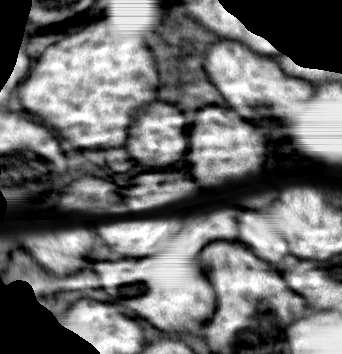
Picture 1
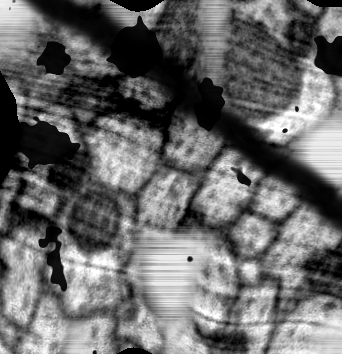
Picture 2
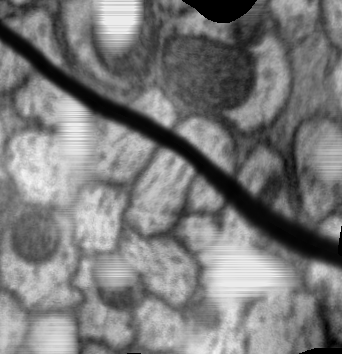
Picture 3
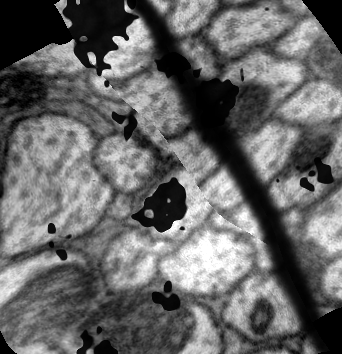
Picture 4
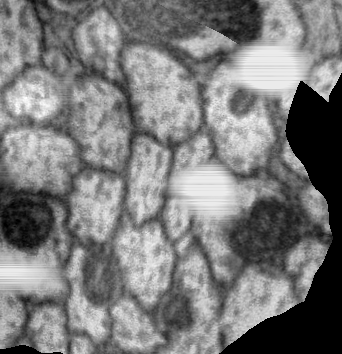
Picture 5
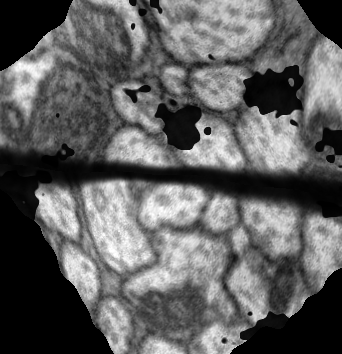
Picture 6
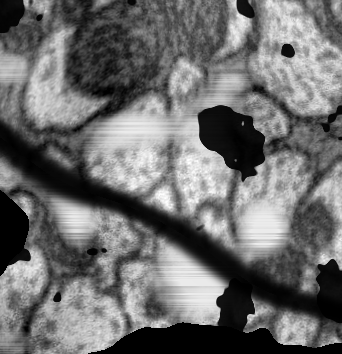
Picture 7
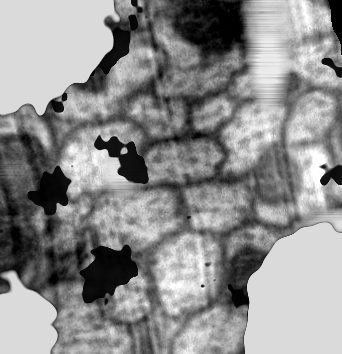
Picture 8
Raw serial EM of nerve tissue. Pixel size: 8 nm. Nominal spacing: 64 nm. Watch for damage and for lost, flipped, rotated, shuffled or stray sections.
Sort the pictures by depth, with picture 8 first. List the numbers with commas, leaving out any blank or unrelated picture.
8, 4, 1, 5, 3, 2, 6, 7

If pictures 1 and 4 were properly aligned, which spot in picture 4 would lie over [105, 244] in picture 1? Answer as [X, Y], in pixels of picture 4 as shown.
[212, 294]

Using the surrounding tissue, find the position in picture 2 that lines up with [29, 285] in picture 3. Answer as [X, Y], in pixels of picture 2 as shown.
[80, 280]

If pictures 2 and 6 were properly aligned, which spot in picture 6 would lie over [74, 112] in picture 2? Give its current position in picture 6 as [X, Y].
[297, 59]

